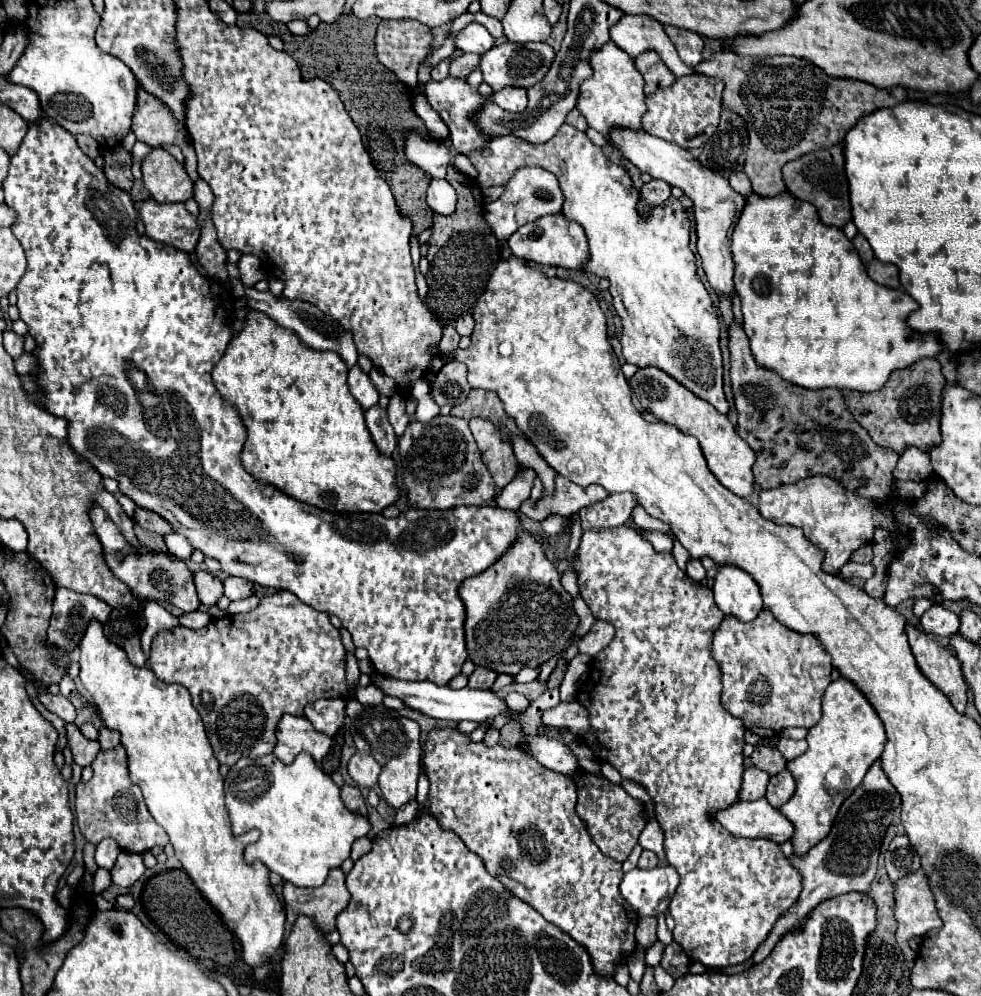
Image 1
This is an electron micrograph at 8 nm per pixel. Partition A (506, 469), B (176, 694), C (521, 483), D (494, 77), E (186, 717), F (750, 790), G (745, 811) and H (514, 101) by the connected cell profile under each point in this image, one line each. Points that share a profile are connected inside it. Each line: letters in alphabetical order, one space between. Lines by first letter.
A
B E
C
D
F
G
H

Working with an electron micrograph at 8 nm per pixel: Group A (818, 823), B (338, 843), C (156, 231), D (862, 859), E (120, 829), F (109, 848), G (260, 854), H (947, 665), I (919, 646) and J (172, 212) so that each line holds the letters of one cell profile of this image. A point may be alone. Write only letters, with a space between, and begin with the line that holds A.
A
B G
C J
D
E
F
H I

